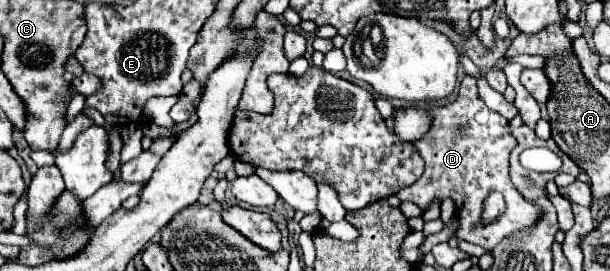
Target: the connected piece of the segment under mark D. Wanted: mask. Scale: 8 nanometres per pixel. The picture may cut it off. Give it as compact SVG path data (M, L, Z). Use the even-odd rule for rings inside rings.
M466 76L460 84L460 96L456 102L444 108L432 108L434 122L430 132L414 142L420 156L426 162L424 174L410 186L400 190L396 196L400 200L416 202L420 208L428 210L432 198L452 198L456 202L458 232L460 240L480 244L482 248L494 250L498 242L510 234L528 230L542 218L542 210L526 200L510 182L510 152L516 146L516 138L508 132L508 120L498 112L490 110L478 96L478 82L472 76ZM490 190L498 190L506 198L506 212L494 224L480 226L480 214L484 198Z

